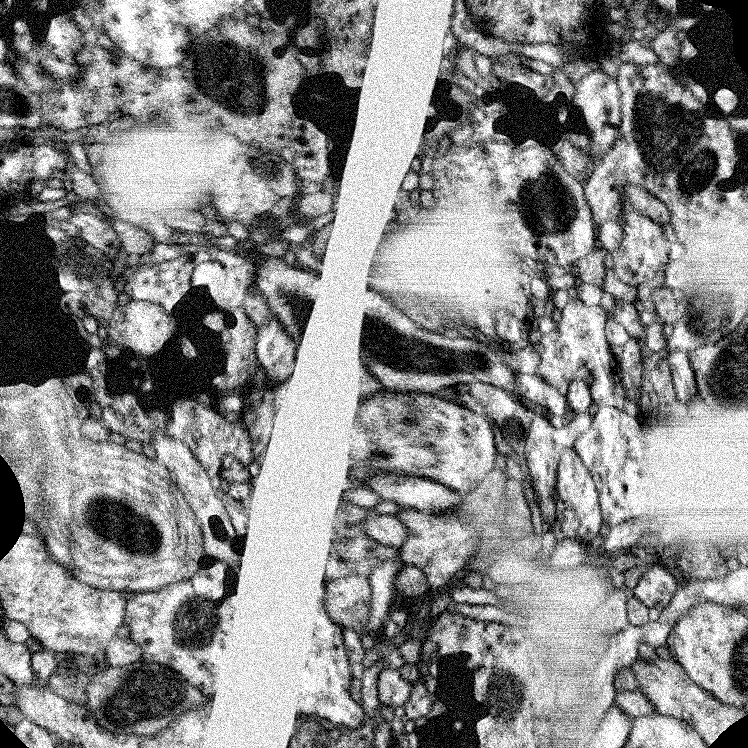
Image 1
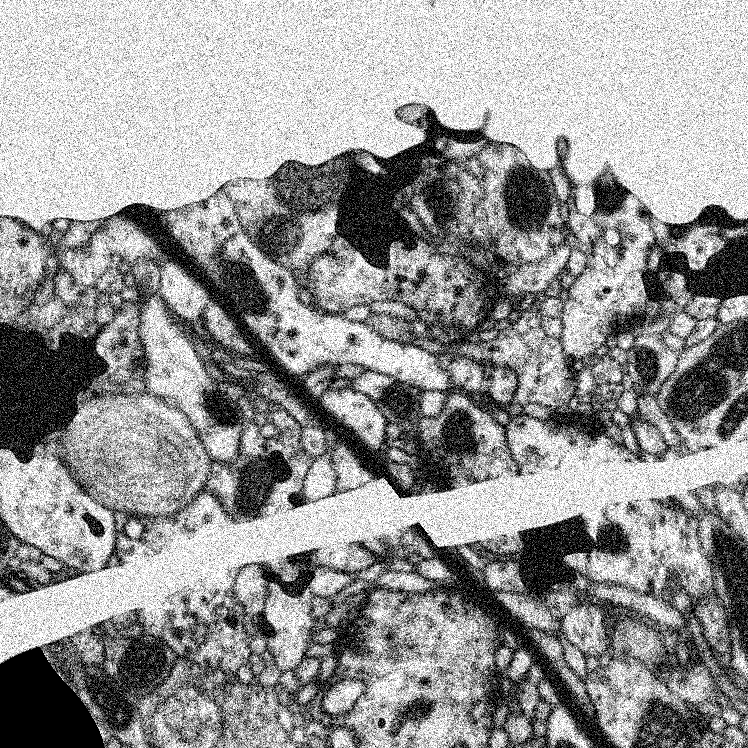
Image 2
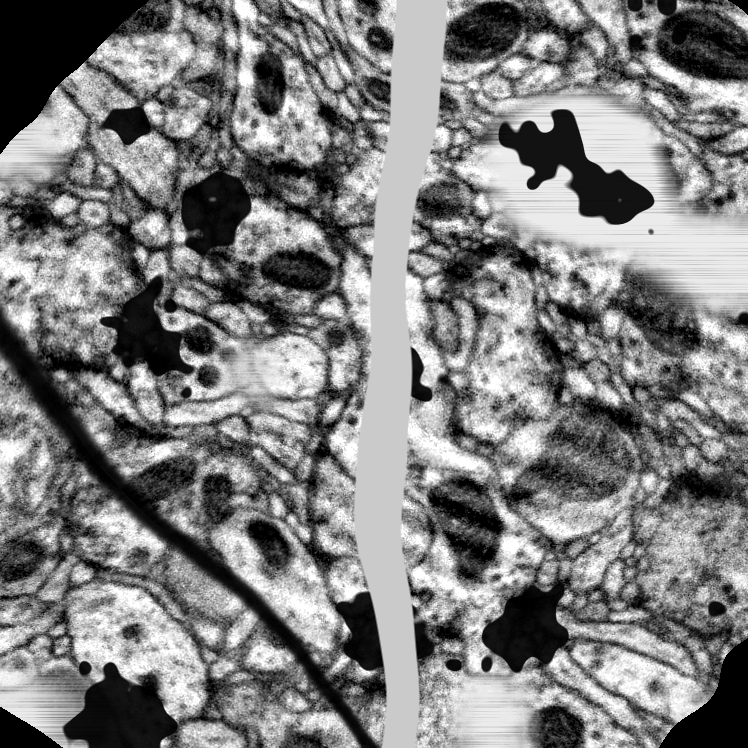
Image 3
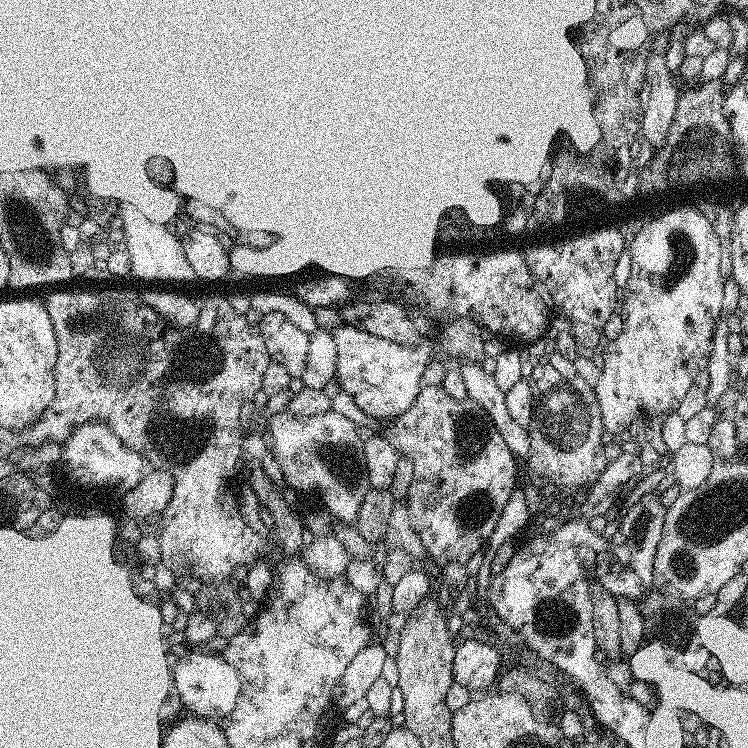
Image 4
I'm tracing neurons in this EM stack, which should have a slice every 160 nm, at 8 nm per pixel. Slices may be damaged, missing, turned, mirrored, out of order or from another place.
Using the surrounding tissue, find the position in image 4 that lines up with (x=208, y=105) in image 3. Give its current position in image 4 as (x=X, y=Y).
(x=493, y=652)

